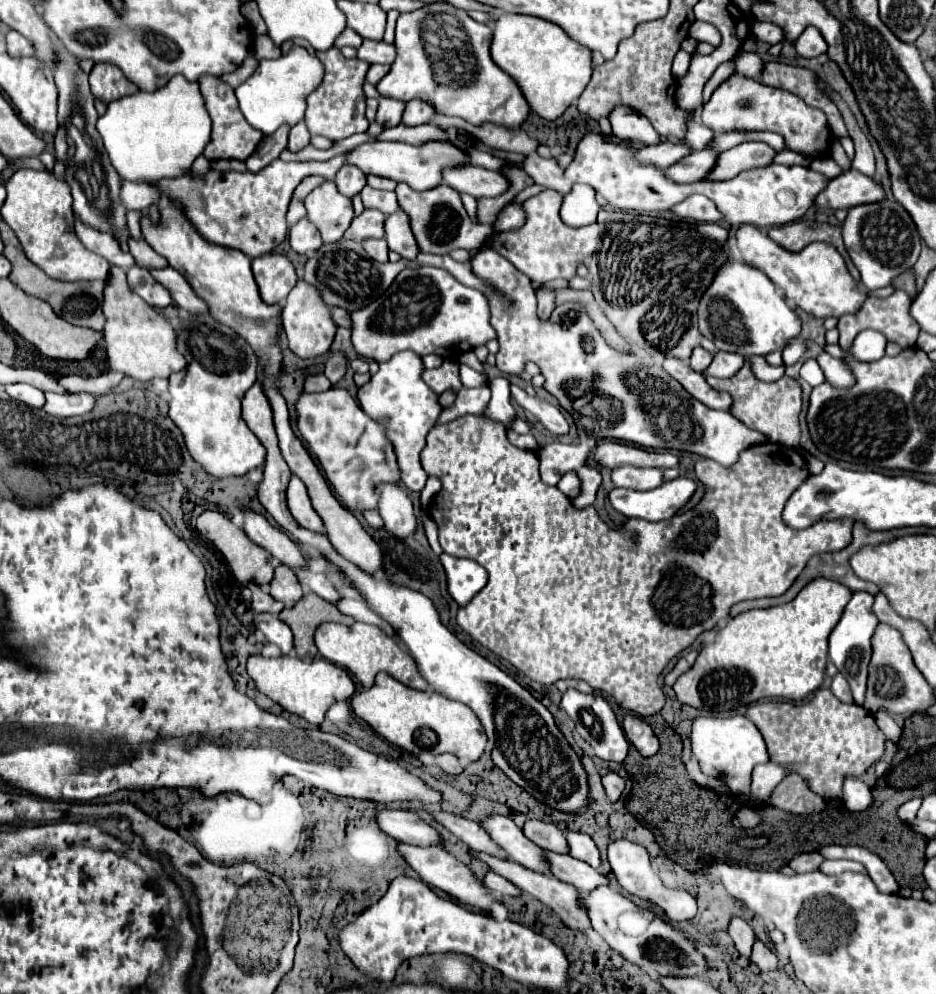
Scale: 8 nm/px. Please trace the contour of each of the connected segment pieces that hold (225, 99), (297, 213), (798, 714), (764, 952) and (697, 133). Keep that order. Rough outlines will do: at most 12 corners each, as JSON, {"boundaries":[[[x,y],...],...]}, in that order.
{"boundaries":[[[218,76],[198,78],[212,118],[208,160],[246,160],[262,140]],[[292,200],[286,215],[287,224],[292,227],[306,216],[303,201]],[[832,690],[754,702],[770,760],[826,800],[886,750]],[[754,942],[752,962],[762,970],[778,968],[776,954],[762,942]],[[688,120],[686,142],[694,150],[708,148],[716,134]]]}

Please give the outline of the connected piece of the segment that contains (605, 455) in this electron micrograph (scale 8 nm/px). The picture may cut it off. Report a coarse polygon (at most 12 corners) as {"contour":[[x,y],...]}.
{"contour":[[600,442],[594,460],[600,468],[674,468],[670,452],[630,444]]}

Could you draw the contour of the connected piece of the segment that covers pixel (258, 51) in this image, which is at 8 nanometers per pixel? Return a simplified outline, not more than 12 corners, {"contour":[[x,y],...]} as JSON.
{"contour":[[256,36],[252,52],[258,60],[280,57],[268,36]]}

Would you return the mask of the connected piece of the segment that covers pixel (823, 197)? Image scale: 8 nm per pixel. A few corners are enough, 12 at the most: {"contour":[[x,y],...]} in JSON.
{"contour":[[846,170],[816,198],[824,208],[880,202],[880,182]]}

